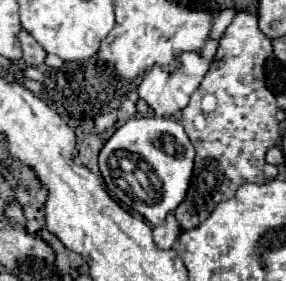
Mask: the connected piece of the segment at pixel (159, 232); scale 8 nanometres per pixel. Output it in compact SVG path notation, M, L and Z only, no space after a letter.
M172 213L166 215L164 223L158 225L158 227L154 227L152 233L154 233L154 243L156 243L160 249L170 249L170 247L174 245L174 241L178 239L178 235L180 235L176 217L174 217Z

